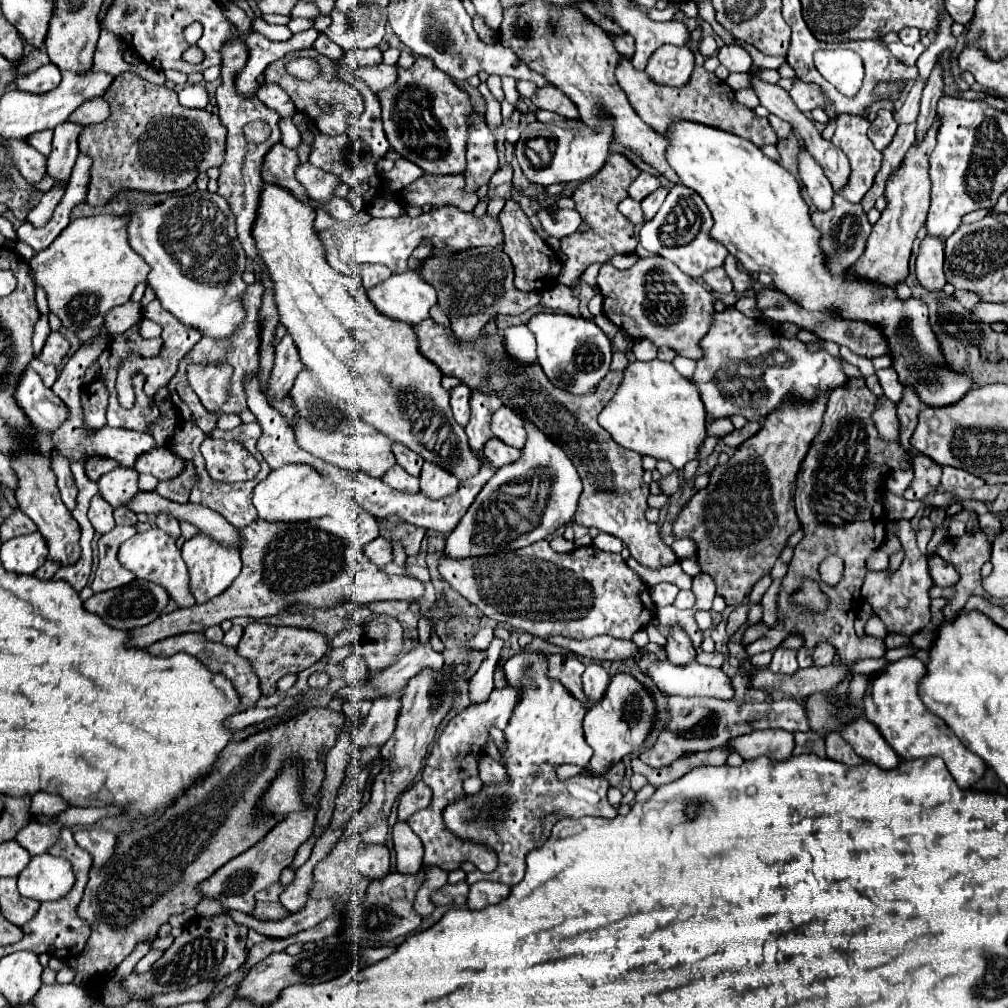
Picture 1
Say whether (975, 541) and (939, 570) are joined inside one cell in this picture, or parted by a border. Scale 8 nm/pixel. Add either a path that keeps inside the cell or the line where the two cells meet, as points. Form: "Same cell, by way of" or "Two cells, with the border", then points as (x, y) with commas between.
Two cells, with the border (937, 555), (941, 556), (946, 562), (952, 564), (952, 566), (954, 566), (954, 568), (958, 571), (959, 580), (954, 585)

